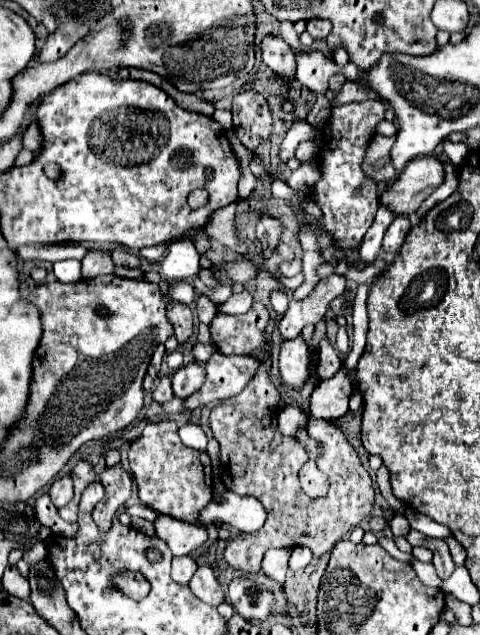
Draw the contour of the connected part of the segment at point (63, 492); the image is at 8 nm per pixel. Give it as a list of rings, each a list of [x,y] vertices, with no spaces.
[[[62,476],[62,478],[56,478],[54,484],[50,486],[50,496],[62,496],[62,506],[66,506],[72,496],[74,496],[74,488],[72,488],[72,478],[70,476]]]

